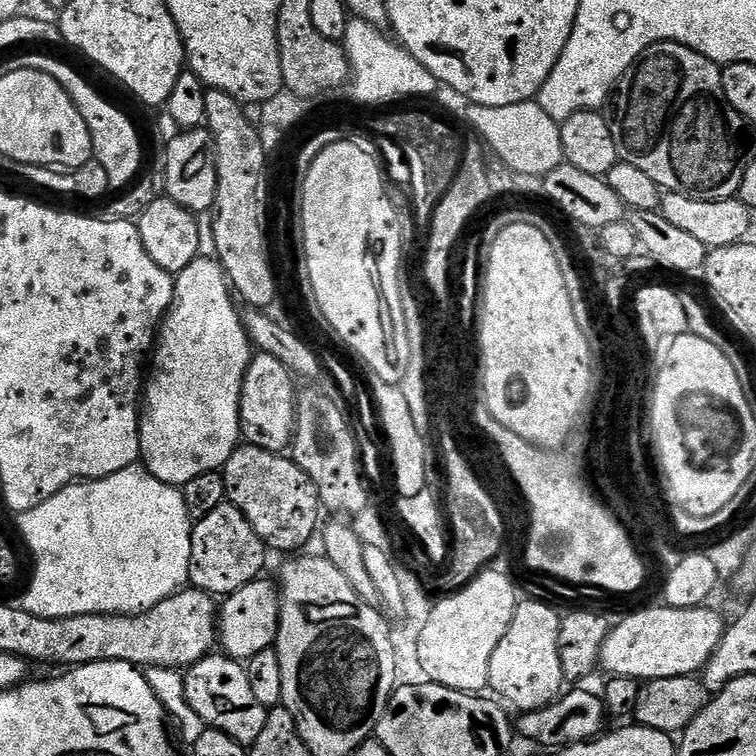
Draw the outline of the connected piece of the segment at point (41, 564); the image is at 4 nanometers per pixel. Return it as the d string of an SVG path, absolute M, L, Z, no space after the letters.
M133 466L126 470L118 470L118 474L110 474L101 480L85 480L71 484L64 488L54 498L46 498L34 510L26 510L19 513L20 532L36 559L36 569L32 572L32 585L28 588L22 600L22 606L30 614L38 618L66 618L67 616L85 616L86 614L102 614L103 616L136 616L139 612L148 612L158 602L170 598L175 592L181 591L189 583L190 574L190 542L192 541L192 525L194 523L191 514L186 510L183 491L177 485L167 484L154 474L150 474L143 466Z

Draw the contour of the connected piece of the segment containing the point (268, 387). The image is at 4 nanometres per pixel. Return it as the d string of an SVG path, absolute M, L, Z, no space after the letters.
M257 351L248 363L246 378L242 382L240 399L240 435L249 444L267 452L287 453L292 447L292 436L296 432L296 397L298 388L292 385L293 373L274 354Z

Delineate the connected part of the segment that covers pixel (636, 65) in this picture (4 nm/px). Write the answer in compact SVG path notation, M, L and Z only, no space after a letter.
M664 40L660 44L655 44L646 49L632 63L630 70L626 70L626 74L615 89L614 104L615 100L616 113L611 113L610 123L614 134L614 142L616 143L616 151L623 163L638 166L638 170L643 170L648 177L654 178L654 182L664 192L686 194L695 200L731 200L739 193L742 186L742 174L746 174L748 161L753 159L754 156L752 136L748 133L750 131L748 121L742 118L742 114L738 114L738 110L734 110L734 106L730 106L730 102L726 102L726 94L722 90L721 65L714 63L714 61L702 54L698 54L698 50L690 50L684 44L678 44L674 40Z

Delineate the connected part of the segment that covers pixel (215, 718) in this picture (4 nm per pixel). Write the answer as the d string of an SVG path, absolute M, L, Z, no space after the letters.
M227 654L216 655L203 656L184 672L186 702L190 702L190 710L194 710L194 714L198 714L198 718L202 718L207 727L222 730L238 743L250 746L258 734L262 734L269 709L264 708L254 695L247 667Z

